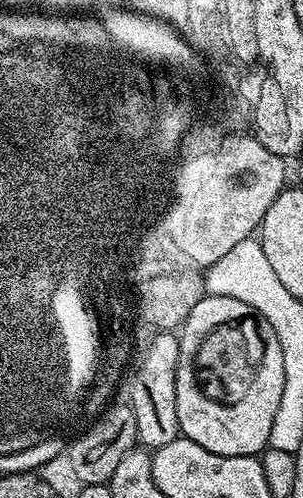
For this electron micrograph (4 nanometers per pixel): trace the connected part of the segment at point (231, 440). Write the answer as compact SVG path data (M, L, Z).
M205 294L193 305L192 312L184 321L179 336L179 360L177 361L177 421L182 438L197 441L201 449L209 449L209 453L218 455L253 455L258 456L267 447L269 428L273 425L273 417L277 414L277 405L281 402L281 389L285 386L285 368L281 366L281 345L277 342L277 333L273 333L273 325L261 317L253 305L245 305L245 301L237 301L233 297L217 297Z

